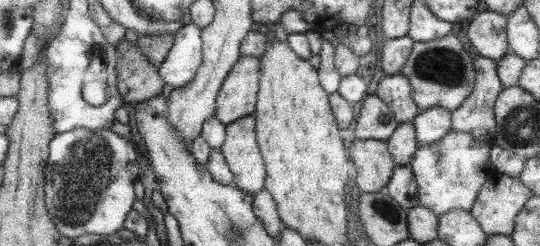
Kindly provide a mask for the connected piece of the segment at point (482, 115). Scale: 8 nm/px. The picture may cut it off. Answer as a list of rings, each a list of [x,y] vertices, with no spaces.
[[[475,58],[475,70],[478,83],[462,107],[452,112],[453,130],[493,142],[497,132],[494,107],[505,86],[499,78],[498,65],[491,58]]]

